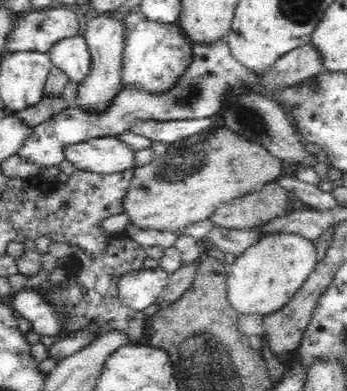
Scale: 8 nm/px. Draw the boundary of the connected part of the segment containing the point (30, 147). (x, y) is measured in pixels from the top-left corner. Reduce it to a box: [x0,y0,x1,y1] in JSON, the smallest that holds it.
[18,38,260,166]

